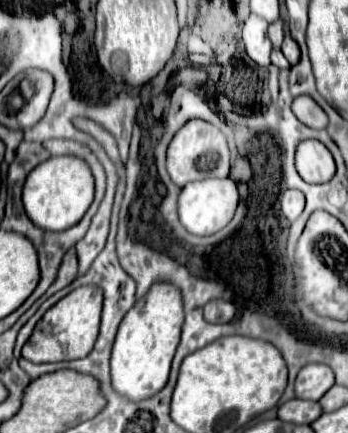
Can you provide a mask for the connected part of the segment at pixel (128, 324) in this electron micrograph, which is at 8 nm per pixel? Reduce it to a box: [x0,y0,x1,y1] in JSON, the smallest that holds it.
[111,282,185,400]

